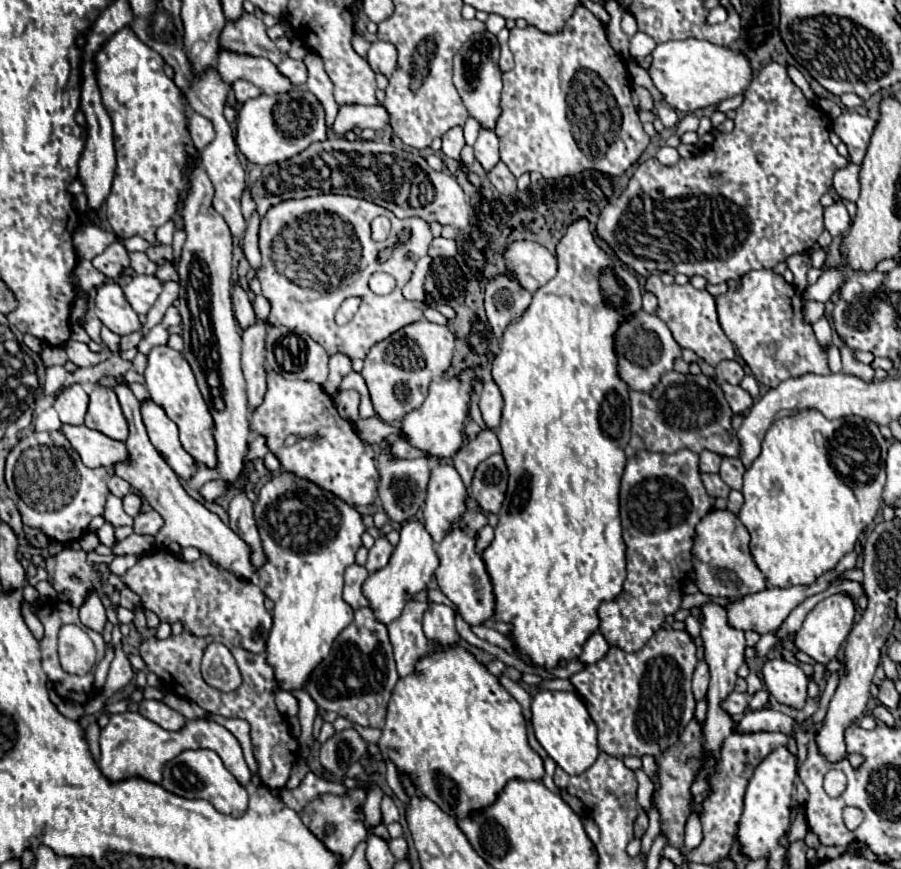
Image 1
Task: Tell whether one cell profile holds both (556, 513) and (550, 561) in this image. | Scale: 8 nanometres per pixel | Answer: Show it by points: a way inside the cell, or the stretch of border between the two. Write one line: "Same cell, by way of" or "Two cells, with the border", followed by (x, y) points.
Same cell, by way of (553, 542)

